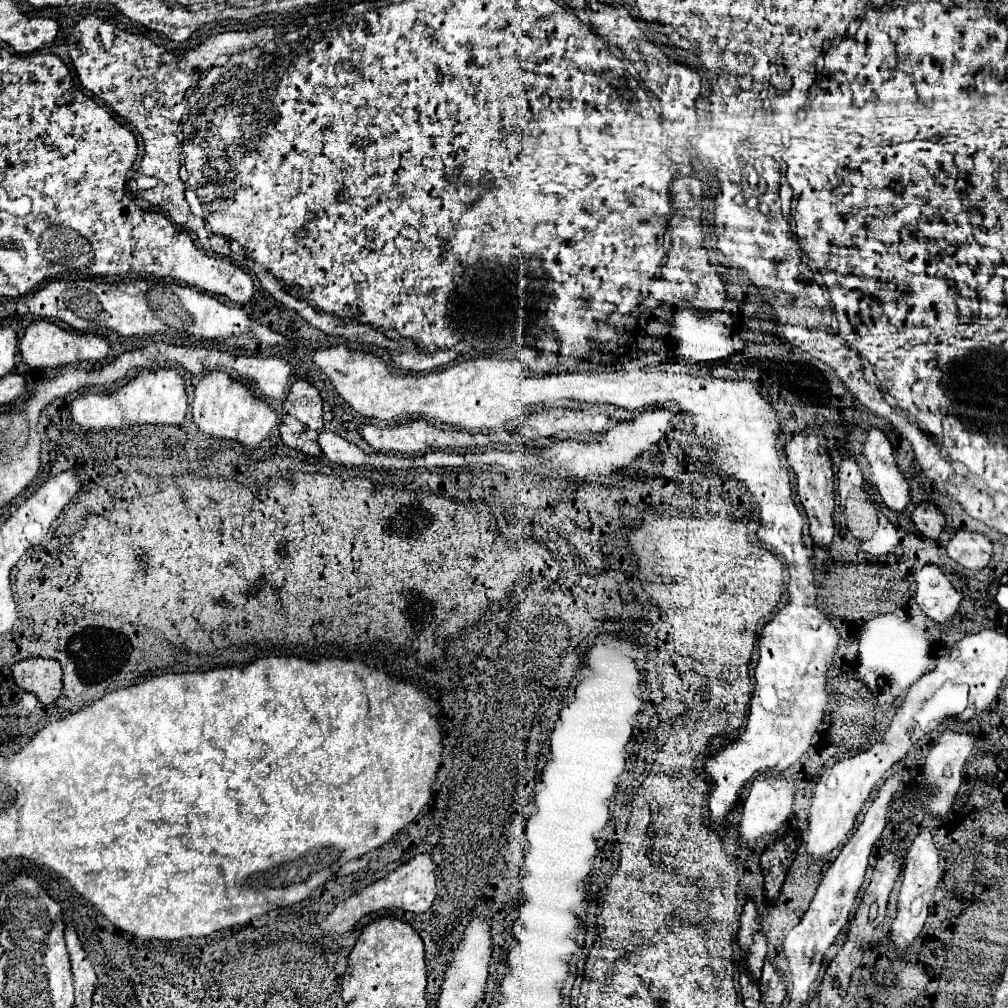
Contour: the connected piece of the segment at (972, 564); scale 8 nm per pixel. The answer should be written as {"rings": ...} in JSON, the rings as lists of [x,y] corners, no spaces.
{"rings":[[[958,530],[946,542],[946,552],[956,564],[968,570],[980,570],[992,558],[992,542],[984,534]]]}

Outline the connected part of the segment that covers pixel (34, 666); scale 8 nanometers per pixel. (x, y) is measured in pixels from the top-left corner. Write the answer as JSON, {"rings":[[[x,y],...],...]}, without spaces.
{"rings":[[[28,658],[14,664],[12,674],[16,684],[26,692],[34,692],[44,706],[52,706],[62,694],[62,668],[58,660]]]}

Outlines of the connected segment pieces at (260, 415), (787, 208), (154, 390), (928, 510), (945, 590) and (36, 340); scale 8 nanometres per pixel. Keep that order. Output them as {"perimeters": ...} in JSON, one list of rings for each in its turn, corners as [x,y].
{"perimeters":[[[[212,372],[200,380],[192,400],[192,420],[204,436],[216,440],[234,438],[246,448],[256,448],[276,424],[274,410],[260,398],[252,396],[244,382],[232,380],[224,372]]],[[[783,183],[779,188],[779,197],[781,200],[781,210],[784,217],[792,219],[791,208],[794,192],[788,183]]],[[[170,370],[142,372],[134,380],[130,380],[120,392],[112,396],[104,394],[82,394],[72,402],[72,420],[86,432],[102,432],[116,430],[124,424],[142,426],[142,424],[164,424],[164,426],[180,426],[186,416],[186,388],[184,378]]],[[[920,502],[918,506],[912,508],[910,516],[912,516],[912,520],[914,520],[914,524],[922,536],[940,538],[940,532],[944,528],[944,516],[934,504]]],[[[928,564],[914,572],[914,580],[916,580],[914,598],[922,612],[936,622],[948,622],[958,610],[960,594],[948,582],[942,570],[934,564]]],[[[34,320],[28,328],[24,338],[20,340],[20,354],[22,360],[34,370],[48,370],[66,364],[98,364],[108,354],[108,342],[98,334],[76,334],[64,330],[48,320]]]]}

